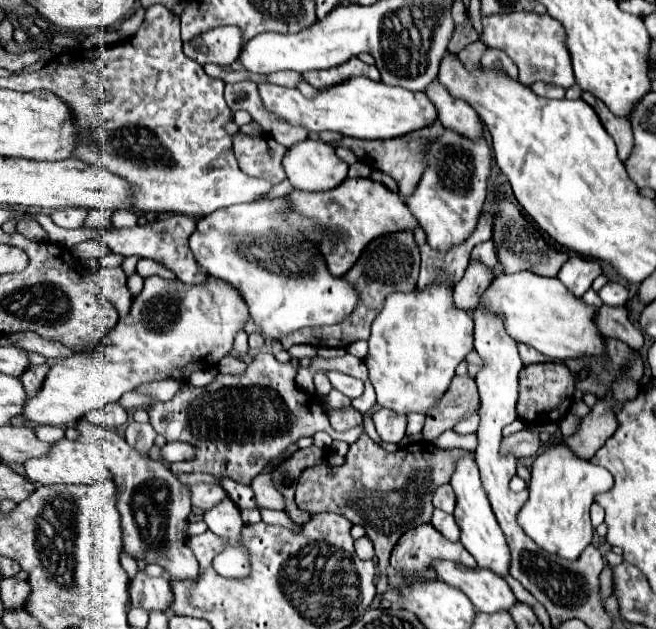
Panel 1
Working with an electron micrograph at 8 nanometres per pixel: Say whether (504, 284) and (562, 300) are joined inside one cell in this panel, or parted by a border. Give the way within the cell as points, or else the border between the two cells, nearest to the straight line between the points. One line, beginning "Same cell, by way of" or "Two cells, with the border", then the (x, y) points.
Same cell, by way of (533, 288)

